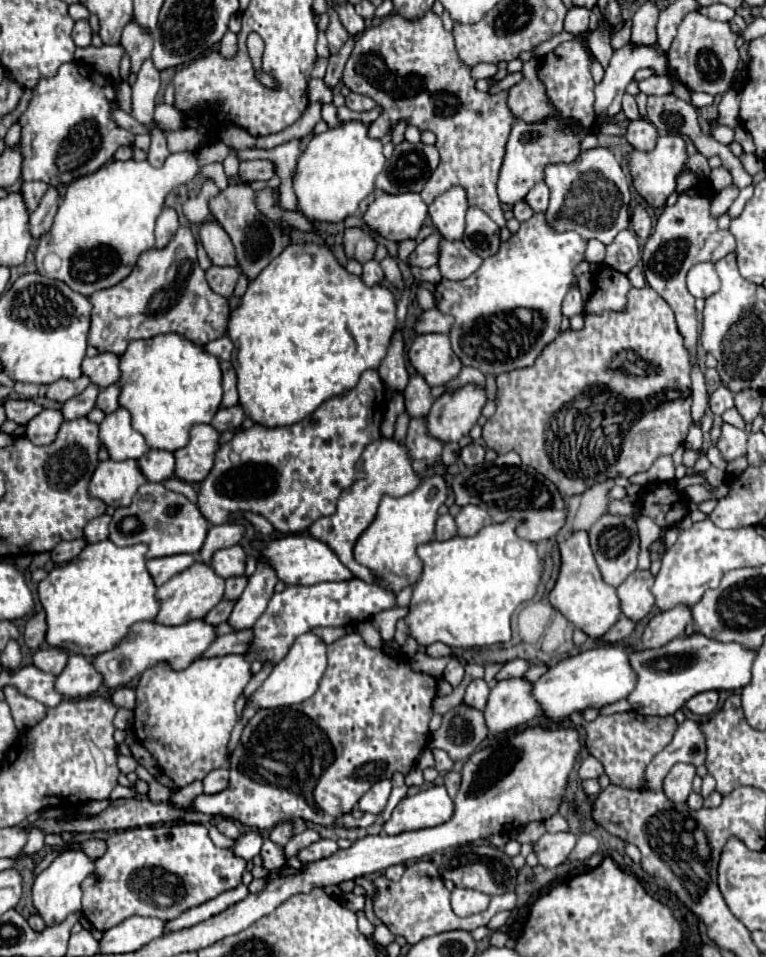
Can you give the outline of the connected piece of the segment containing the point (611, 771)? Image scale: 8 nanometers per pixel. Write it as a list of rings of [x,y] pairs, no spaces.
[[[634,710],[610,716],[598,716],[586,724],[586,746],[594,758],[598,758],[610,776],[612,784],[622,788],[642,788],[642,774],[650,760],[670,742],[676,730],[674,716],[642,716]]]

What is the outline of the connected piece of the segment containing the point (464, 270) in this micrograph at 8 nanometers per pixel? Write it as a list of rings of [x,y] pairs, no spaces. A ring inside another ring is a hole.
[[[442,240],[440,246],[440,274],[446,280],[464,280],[470,274],[474,274],[480,268],[482,260],[468,250],[460,240],[450,242],[450,240]]]

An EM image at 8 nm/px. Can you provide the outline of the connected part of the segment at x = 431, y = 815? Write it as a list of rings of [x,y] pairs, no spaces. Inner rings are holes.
[[[430,786],[414,796],[402,798],[394,808],[392,818],[384,824],[386,834],[396,836],[402,832],[434,828],[448,822],[454,814],[454,802],[444,786]]]

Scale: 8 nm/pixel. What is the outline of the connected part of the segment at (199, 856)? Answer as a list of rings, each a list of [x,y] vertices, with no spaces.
[[[170,822],[158,826],[142,826],[130,828],[124,832],[114,832],[108,836],[108,848],[102,858],[96,860],[98,874],[102,874],[100,882],[86,882],[84,898],[82,898],[82,914],[88,922],[106,932],[116,924],[122,924],[130,916],[152,916],[162,920],[174,920],[186,910],[200,906],[218,894],[236,888],[242,882],[242,874],[246,872],[246,860],[236,856],[232,848],[218,848],[208,836],[206,826],[188,824],[188,822]]]

